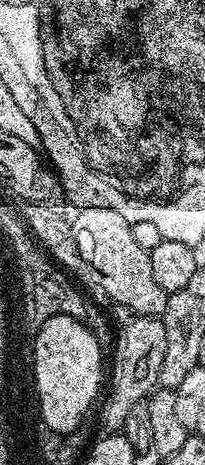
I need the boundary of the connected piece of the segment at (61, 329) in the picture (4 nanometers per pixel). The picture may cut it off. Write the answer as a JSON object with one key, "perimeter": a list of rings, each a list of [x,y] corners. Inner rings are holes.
{"perimeter":[[[53,316],[44,321],[42,325],[36,328],[34,332],[34,385],[32,385],[33,391],[37,393],[37,404],[39,408],[39,414],[42,415],[44,422],[55,432],[61,433],[71,433],[77,432],[78,429],[83,427],[82,419],[90,412],[90,407],[95,407],[97,394],[104,384],[104,364],[102,368],[102,363],[104,363],[104,357],[101,354],[100,343],[93,336],[92,330],[89,326],[83,323],[81,319],[76,317],[66,317],[66,316]]]}

